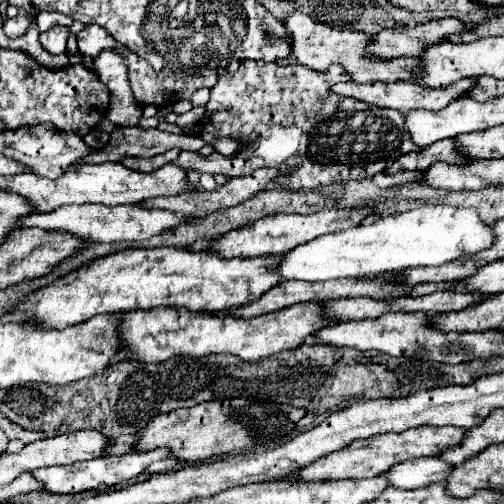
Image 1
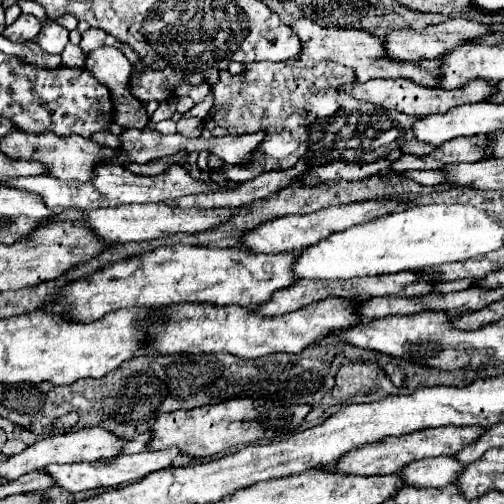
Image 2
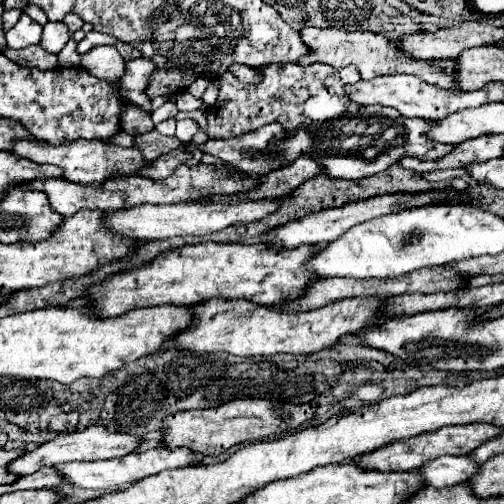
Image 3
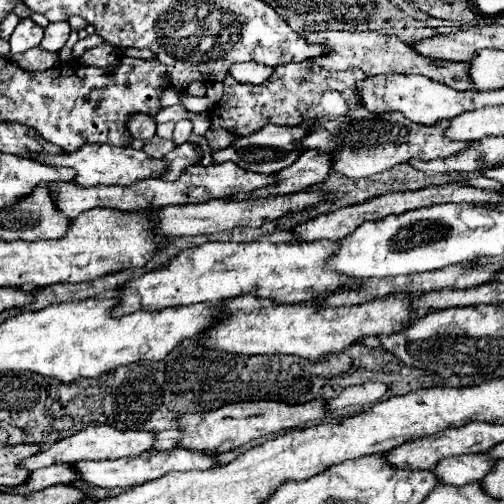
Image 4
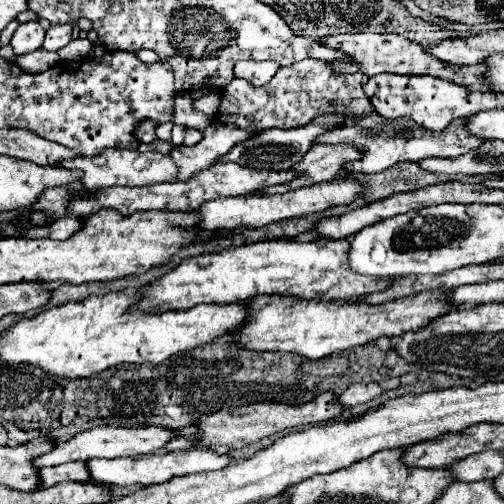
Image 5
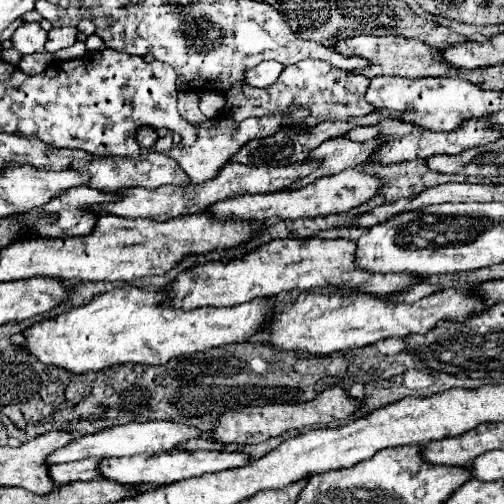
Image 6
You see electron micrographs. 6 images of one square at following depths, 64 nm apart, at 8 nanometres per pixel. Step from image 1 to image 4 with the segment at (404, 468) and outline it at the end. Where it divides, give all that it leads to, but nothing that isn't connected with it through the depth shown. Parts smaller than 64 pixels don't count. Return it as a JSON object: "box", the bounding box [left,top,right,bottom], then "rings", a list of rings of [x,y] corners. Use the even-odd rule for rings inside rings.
{"box":[434,454,496,486],"rings":[[[468,454],[468,456],[454,456],[448,460],[442,460],[434,468],[434,472],[440,484],[464,486],[464,484],[482,480],[494,466],[496,466],[496,458],[488,454]]]}

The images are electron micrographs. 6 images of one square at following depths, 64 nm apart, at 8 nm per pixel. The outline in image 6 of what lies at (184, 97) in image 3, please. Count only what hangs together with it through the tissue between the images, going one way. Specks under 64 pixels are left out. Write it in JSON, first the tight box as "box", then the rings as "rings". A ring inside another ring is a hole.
{"box":[200,92,226,118],"rings":[[[204,92],[202,100],[200,100],[200,110],[202,110],[202,114],[206,118],[216,118],[222,112],[224,104],[226,104],[224,94],[220,94],[220,92]]]}

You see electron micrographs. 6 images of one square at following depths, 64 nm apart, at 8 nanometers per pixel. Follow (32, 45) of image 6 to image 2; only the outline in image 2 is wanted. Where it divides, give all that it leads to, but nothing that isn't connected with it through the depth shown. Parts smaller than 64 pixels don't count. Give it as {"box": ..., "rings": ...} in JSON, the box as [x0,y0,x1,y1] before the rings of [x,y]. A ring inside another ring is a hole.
{"box":[4,14,42,42],"rings":[[[20,14],[20,18],[18,18],[12,26],[8,26],[8,28],[4,30],[4,36],[6,36],[8,40],[12,40],[12,42],[36,40],[40,28],[42,28],[42,24],[40,24],[34,16],[30,16],[30,14]]]}

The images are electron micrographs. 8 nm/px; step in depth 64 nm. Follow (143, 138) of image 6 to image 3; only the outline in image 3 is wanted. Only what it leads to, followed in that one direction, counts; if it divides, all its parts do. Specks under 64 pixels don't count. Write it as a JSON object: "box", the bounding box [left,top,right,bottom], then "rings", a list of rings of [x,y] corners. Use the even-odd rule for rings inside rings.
{"box":[120,106,154,136],"rings":[[[138,106],[124,108],[124,112],[120,116],[120,122],[122,122],[122,130],[128,132],[128,134],[132,134],[132,136],[138,136],[138,134],[154,130],[154,122],[152,122],[150,114],[144,112]]]}

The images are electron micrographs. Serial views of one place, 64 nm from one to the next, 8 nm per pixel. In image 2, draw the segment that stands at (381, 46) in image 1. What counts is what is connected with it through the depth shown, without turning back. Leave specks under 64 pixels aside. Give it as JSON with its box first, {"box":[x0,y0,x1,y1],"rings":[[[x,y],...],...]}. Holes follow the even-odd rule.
{"box":[386,18,492,60],"rings":[[[450,18],[444,24],[438,26],[428,26],[424,30],[394,30],[392,34],[386,36],[386,48],[388,48],[388,56],[394,56],[396,60],[432,60],[432,58],[440,58],[444,56],[448,50],[452,52],[452,48],[458,48],[466,42],[472,42],[476,38],[482,38],[486,34],[492,34],[490,26],[484,26],[480,22],[474,20],[464,20],[464,18]]]}

